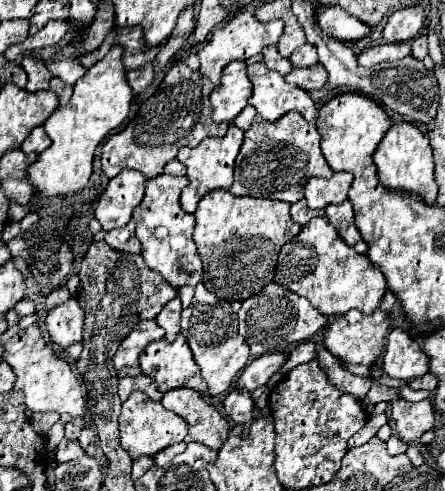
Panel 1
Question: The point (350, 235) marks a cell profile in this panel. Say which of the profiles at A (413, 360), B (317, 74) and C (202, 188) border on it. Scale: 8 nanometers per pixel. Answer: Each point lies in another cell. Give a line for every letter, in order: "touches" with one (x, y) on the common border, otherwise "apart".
A: apart
B: apart
C: apart

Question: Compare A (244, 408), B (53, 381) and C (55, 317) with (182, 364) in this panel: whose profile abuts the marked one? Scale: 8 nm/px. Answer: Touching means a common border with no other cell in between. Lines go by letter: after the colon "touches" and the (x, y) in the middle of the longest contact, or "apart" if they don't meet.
A: apart
B: apart
C: apart

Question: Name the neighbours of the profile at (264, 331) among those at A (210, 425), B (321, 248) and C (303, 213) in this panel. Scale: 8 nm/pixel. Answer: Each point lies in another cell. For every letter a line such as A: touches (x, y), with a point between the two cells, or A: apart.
A: apart
B: touches (301, 296)
C: apart

